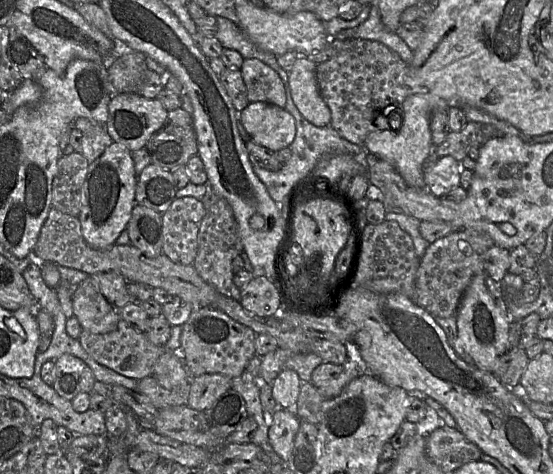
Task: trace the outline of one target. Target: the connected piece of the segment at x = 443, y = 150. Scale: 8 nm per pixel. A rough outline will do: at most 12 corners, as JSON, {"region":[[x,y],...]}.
{"region":[[468,122],[459,132],[451,131],[425,169],[444,156],[461,162],[500,133],[494,126]]}

